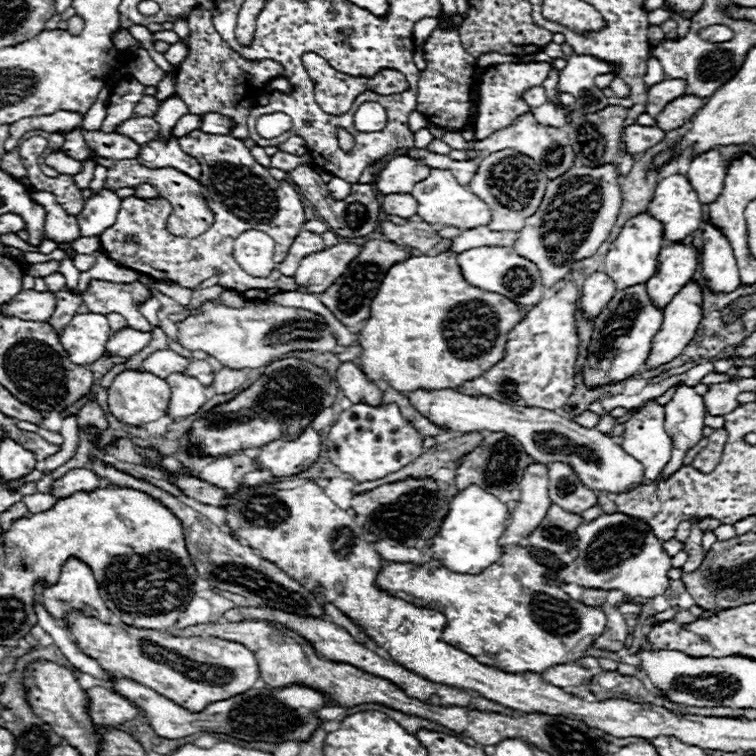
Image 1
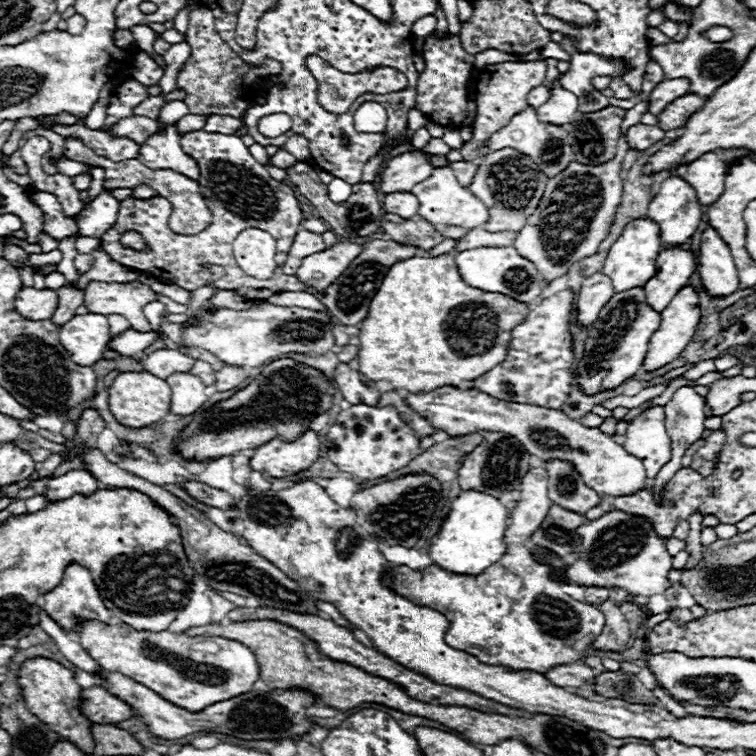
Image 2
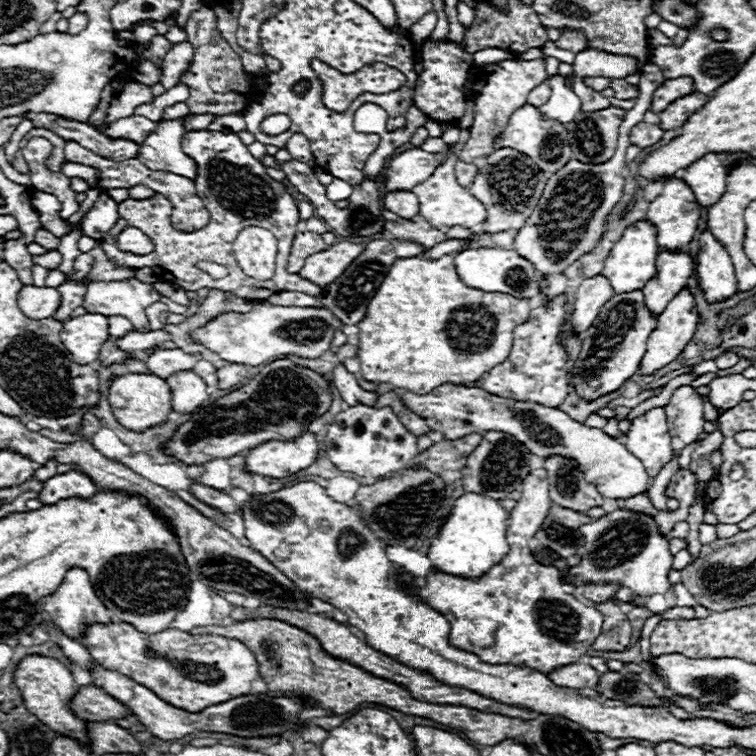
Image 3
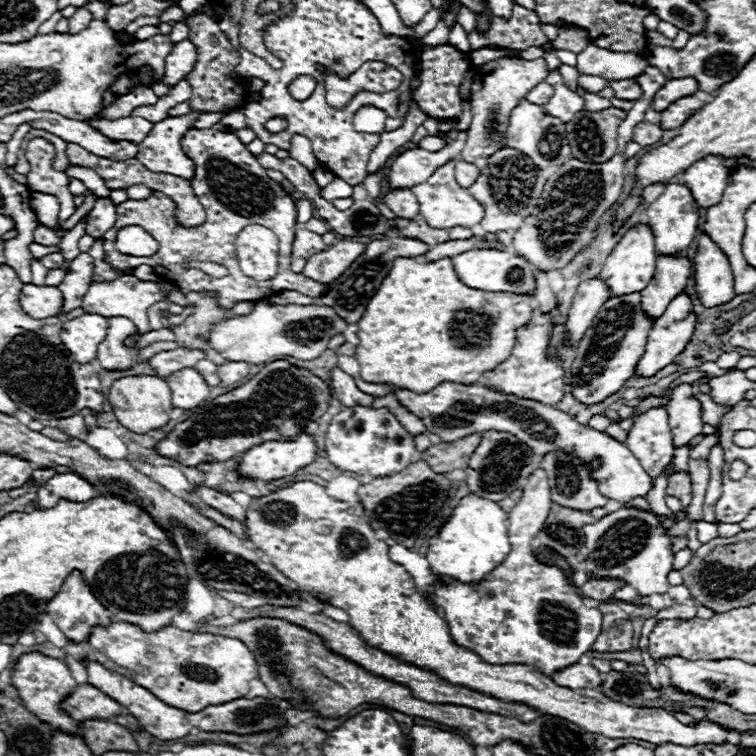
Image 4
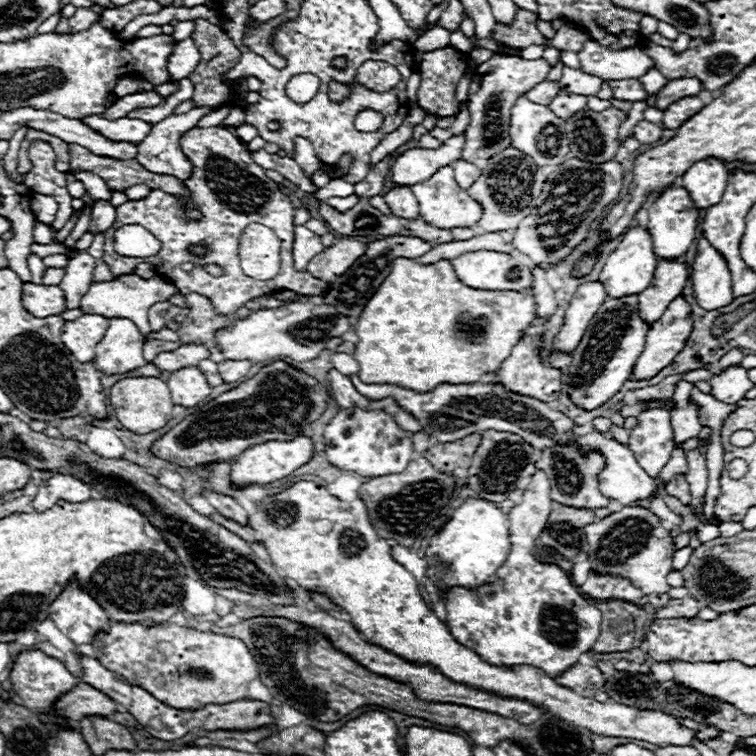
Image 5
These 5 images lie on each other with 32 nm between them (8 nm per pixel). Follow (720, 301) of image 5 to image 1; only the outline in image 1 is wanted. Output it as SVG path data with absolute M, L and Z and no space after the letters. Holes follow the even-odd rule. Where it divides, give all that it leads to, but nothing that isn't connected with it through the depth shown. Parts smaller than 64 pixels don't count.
M706 224L702 238L700 266L706 286L712 292L734 292L740 286L740 278L728 240L712 224Z

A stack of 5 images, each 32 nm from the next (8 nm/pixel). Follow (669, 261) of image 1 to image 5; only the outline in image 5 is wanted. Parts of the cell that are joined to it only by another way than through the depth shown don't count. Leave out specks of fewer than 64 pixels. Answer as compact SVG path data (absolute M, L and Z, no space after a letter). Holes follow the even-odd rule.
M658 260L656 274L650 282L650 286L638 294L638 310L640 318L652 326L668 308L668 304L678 298L686 286L686 280L690 276L690 268L684 262L668 262Z

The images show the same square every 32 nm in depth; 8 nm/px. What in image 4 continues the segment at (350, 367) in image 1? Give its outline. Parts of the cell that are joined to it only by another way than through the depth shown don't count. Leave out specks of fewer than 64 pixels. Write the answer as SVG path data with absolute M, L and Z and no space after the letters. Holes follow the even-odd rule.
M332 368L330 372L330 388L332 388L332 394L340 400L340 404L344 406L370 406L374 402L374 398L368 398L368 394L360 392L354 384L354 378L344 374L342 370L338 368Z

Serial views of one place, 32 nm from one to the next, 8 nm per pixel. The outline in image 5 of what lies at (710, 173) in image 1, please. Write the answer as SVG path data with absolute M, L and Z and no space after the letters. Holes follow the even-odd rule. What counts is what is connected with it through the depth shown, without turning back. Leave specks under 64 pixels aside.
M716 158L696 162L678 182L692 196L696 208L710 208L722 200L728 184L728 170Z

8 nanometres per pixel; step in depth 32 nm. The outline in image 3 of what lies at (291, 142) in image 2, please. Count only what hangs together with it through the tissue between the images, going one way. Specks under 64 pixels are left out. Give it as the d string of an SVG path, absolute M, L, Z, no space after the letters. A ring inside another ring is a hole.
M292 136L288 140L286 150L290 152L292 158L296 158L298 162L308 164L310 168L316 168L316 160L312 158L312 150L310 150L310 142L304 136Z

